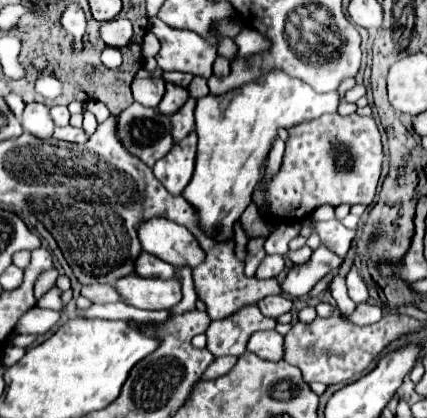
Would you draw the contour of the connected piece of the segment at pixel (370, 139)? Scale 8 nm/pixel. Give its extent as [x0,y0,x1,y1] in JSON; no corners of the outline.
[253,114,385,220]

